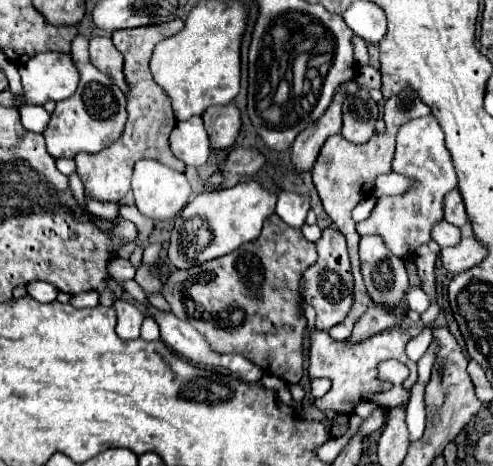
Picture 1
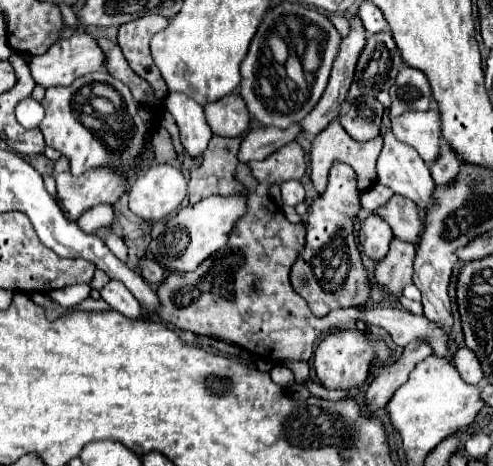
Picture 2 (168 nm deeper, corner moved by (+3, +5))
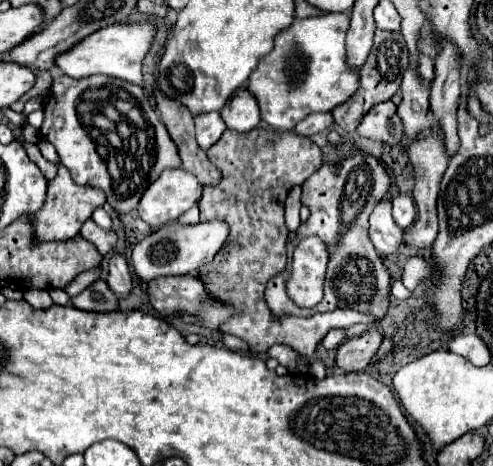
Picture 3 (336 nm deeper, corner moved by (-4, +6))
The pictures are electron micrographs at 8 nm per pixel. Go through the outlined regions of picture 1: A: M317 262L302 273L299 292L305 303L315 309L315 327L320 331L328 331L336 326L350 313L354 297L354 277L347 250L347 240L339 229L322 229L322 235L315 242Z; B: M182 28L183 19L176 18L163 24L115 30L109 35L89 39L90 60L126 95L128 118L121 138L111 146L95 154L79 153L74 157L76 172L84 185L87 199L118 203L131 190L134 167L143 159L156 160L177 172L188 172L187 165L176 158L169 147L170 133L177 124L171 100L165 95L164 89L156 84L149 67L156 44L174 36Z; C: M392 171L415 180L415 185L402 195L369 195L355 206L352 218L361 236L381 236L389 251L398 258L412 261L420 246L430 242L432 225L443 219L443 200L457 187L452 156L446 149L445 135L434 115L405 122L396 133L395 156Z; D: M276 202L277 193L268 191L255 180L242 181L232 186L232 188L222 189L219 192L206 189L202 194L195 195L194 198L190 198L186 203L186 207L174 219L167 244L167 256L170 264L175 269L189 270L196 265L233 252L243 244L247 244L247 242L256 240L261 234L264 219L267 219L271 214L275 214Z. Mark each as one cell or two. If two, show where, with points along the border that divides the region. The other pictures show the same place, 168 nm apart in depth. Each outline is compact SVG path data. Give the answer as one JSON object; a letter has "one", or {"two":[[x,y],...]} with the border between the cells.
{"A":"one","B":{"two":[[109,35],[111,42],[123,57],[123,73],[128,86],[127,95]]},"C":{"two":[[377,197],[375,206],[369,215],[357,223]]},"D":"one"}

